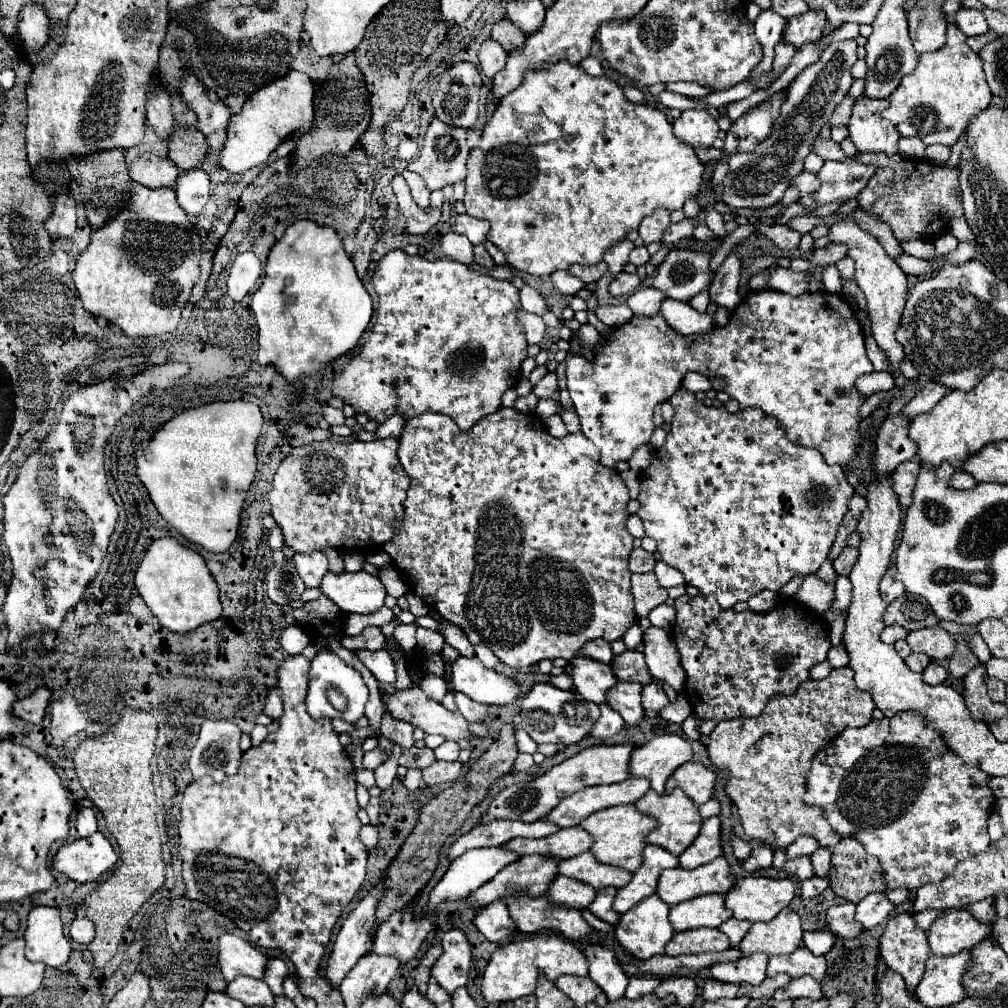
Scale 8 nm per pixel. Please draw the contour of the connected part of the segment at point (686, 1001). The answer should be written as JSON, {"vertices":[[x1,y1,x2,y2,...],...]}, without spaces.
{"vertices":[[670,977,670,979,664,979,656,991,654,991,660,999,674,993,676,995,676,1001,680,1005,692,1005,694,997,696,997,696,983,694,979,690,977]]}

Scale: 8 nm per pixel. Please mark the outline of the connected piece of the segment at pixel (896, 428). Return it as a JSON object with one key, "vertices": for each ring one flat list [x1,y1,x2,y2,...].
{"vertices":[[902,413,888,415,876,435,876,453,874,453,874,473,888,475,900,463,916,457,916,443,908,437,910,419]]}

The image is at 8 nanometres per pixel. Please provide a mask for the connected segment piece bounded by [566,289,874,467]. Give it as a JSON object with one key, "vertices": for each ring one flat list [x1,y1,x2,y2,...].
{"vertices":[[764,289,764,291,748,291,746,297,742,299,742,303,732,311,728,323,724,327,712,327,710,331,706,333,694,333,694,335,682,335,678,331,674,331,666,319,662,317,662,313,656,313,652,317,644,317,644,315,634,315,628,323,620,325,620,327,614,327,610,333,602,335,602,345,600,349,594,353,594,361,588,361,586,357,582,355,572,355,568,353,566,357,566,389,572,397,572,403,574,403,574,409,580,417,580,425,582,425,582,433,584,437,588,437,598,449,600,449,600,463,604,467,614,467,618,461,628,461,634,453,636,447,644,445,650,441,650,435,654,433,654,421,652,421,652,415,654,415,654,407,668,401,682,385,682,379,686,373,690,371,696,371,696,373,702,373,704,377,708,379,724,379,724,391,736,399,740,403,740,409,748,409,748,407,758,407,764,411,764,415,768,417,776,417,780,427,786,429,786,437,790,443,794,445,800,445,800,447,812,447,812,449,818,449,826,463,830,465,848,465,854,457,856,457,856,449,858,449,858,409,860,405,864,403,862,397,858,395,856,387,854,387,854,381,864,375,864,373,872,373,872,363,866,355,866,347,864,347,864,335,862,335,862,327,852,311,852,307,848,305,848,301,840,295,840,293,828,293,828,291,816,291,816,293,804,293,800,297,792,297,788,293,782,293,782,291,772,291,772,289]]}

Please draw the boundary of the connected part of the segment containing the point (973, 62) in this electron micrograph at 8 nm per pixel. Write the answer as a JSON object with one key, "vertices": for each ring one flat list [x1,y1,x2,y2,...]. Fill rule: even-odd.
{"vertices":[[948,25,948,41,942,49,924,53,918,59,914,73,906,75,898,89,888,97,890,107,882,113,902,137,918,137,924,145,940,143,952,147,966,131,968,121,992,101,982,59,966,45,966,35,954,25]]}

